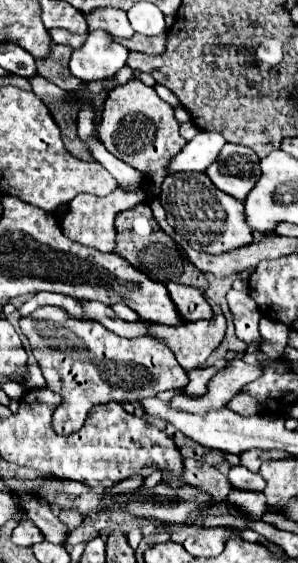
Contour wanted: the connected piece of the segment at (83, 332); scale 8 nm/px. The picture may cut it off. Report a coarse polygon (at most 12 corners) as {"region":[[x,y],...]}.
{"region":[[57,306],[19,326],[77,432],[97,404],[189,382],[151,334],[127,340]]}

